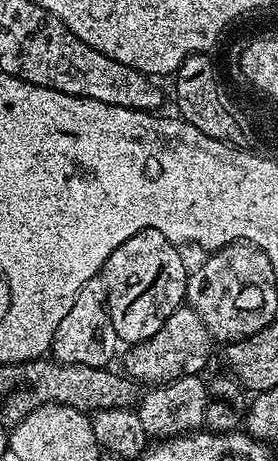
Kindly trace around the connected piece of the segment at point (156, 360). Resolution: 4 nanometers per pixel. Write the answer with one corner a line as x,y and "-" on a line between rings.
181,306
166,318
166,322
162,322
162,330
158,330
158,334
127,349
123,371
140,386
168,384
178,378
200,376
212,356
212,347
213,338
206,326
202,326
202,318
198,318
192,308

